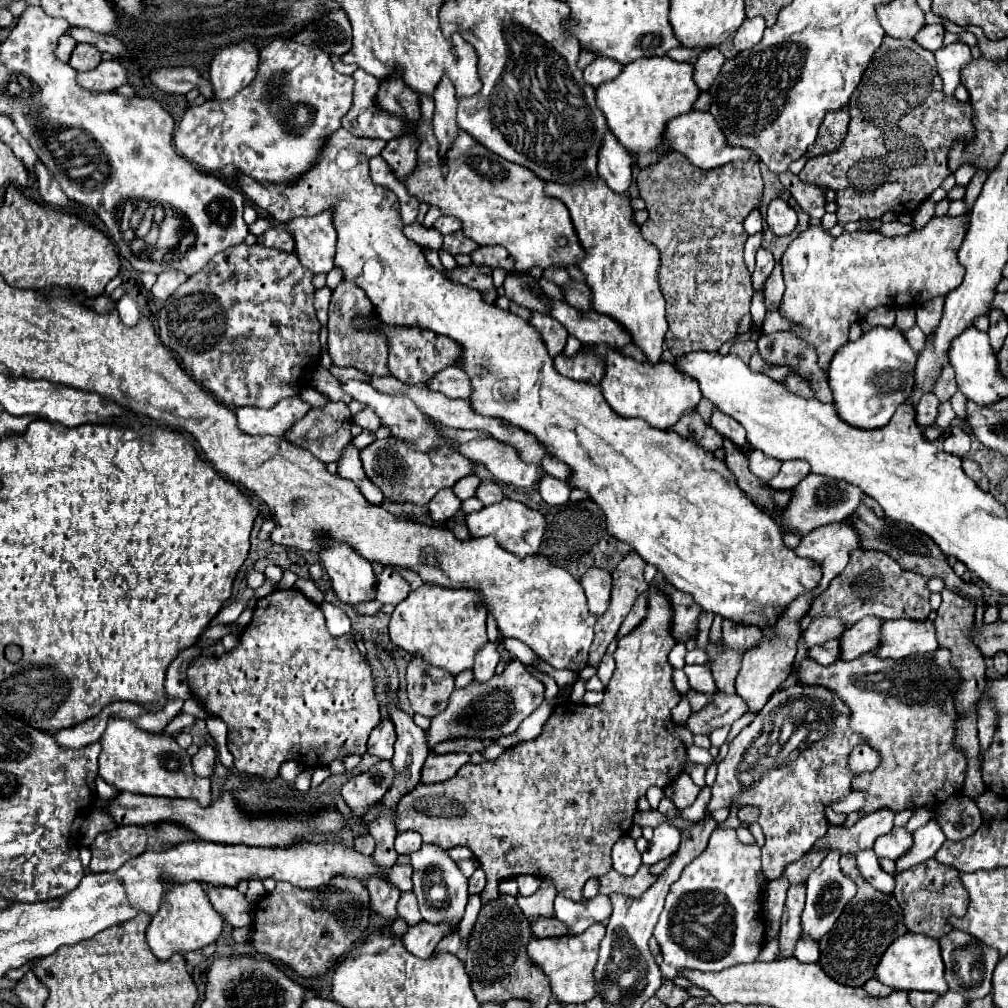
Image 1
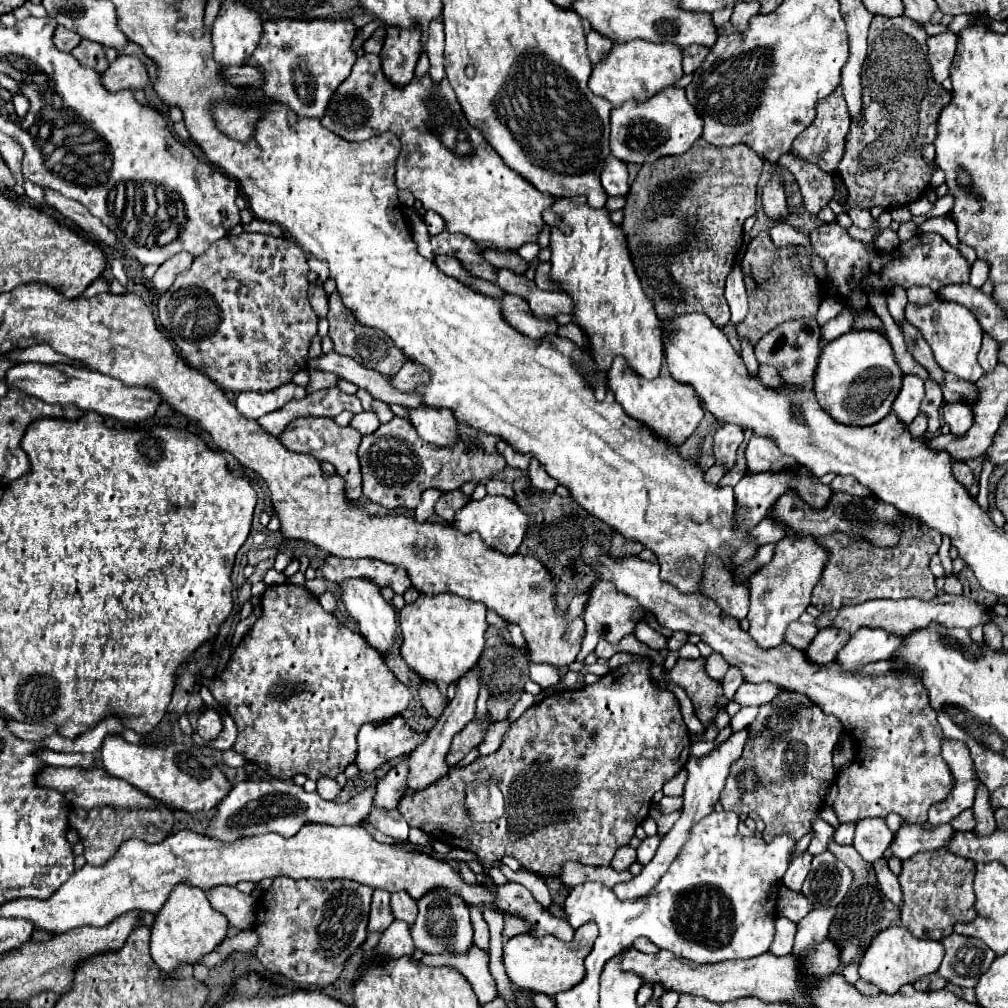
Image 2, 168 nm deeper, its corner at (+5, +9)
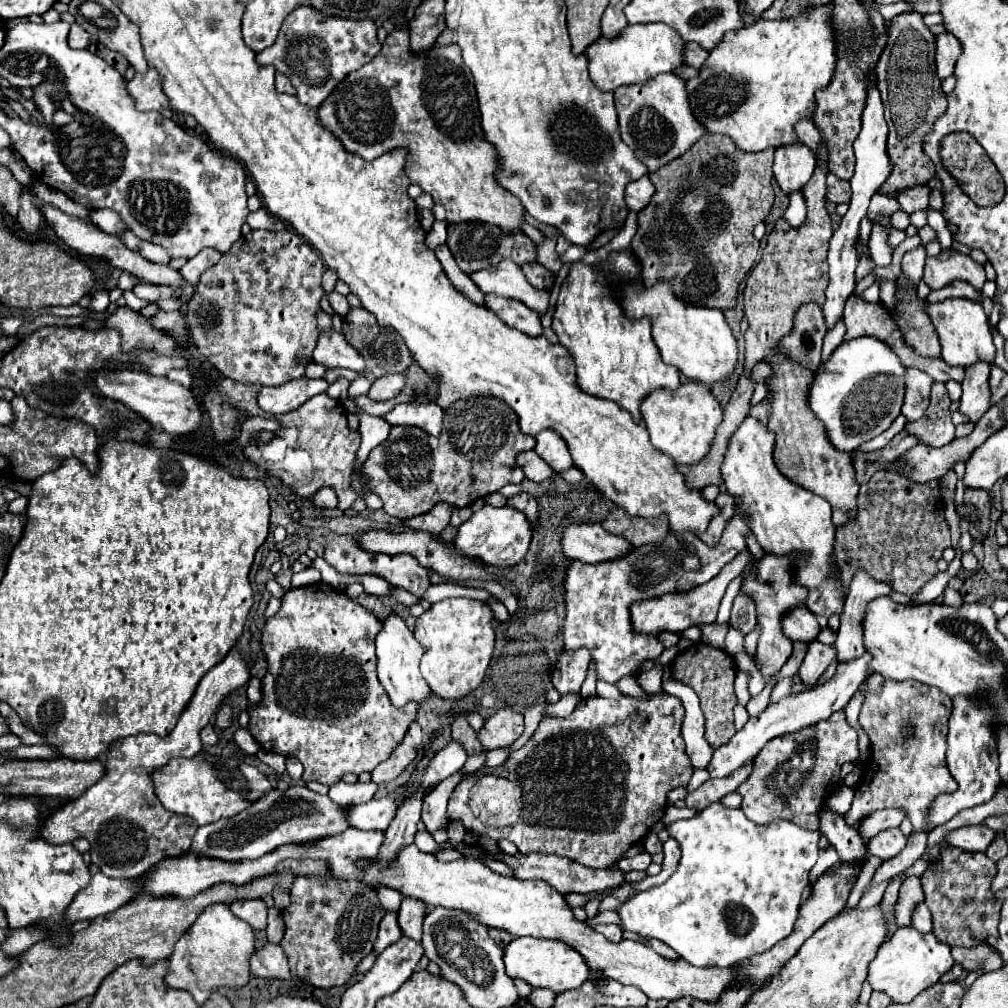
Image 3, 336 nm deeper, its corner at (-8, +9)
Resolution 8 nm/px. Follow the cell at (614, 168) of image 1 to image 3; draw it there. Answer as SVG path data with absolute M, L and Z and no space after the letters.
M643 175L641 179L629 183L629 187L625 189L625 199L627 199L629 209L639 213L645 205L649 205L653 193L655 193L655 187L653 187L653 183L649 181L647 175Z

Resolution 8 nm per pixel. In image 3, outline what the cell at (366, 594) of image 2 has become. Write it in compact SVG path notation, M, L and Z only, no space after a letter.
M391 613L385 619L383 629L377 635L375 643L377 643L377 673L379 673L379 681L385 687L391 703L395 707L403 707L403 705L407 705L411 701L421 705L425 699L429 699L431 687L427 685L427 681L421 677L421 671L419 671L419 661L421 661L425 649L413 637L413 633L407 629L407 625L403 623L403 619L399 615Z

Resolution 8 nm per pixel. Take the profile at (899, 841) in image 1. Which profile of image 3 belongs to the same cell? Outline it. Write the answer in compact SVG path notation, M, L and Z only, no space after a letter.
M969 825L947 833L947 843L961 847L965 851L987 851L987 847L997 839L997 831L985 825Z

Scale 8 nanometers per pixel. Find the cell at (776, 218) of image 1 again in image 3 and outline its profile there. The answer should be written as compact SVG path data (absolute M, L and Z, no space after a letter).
M801 141L781 145L775 149L773 175L781 189L785 193L791 193L795 189L803 189L803 185L811 179L815 161L817 161L815 153Z

